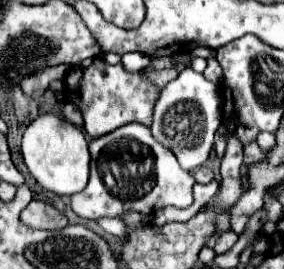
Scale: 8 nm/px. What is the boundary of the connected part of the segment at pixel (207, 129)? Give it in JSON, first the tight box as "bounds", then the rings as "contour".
{"bounds":[152,53,222,171],"contour":[[[180,53],[172,58],[175,64],[183,64],[186,67],[174,81],[162,87],[160,97],[154,105],[152,135],[156,141],[164,143],[164,147],[168,147],[176,155],[182,169],[192,171],[208,161],[210,151],[214,147],[214,133],[220,127],[222,95],[216,83],[210,83],[202,73],[196,73],[192,69],[187,53]]]}

